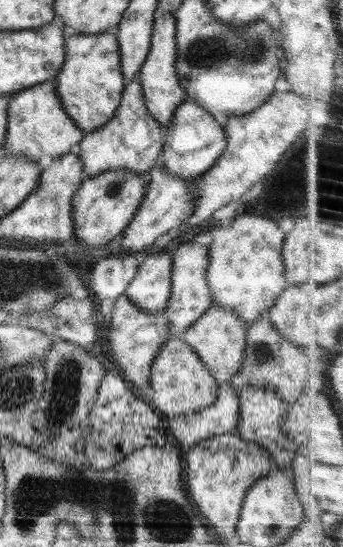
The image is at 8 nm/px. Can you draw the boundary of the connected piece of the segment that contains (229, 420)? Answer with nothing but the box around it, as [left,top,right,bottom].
[163,382,241,453]

